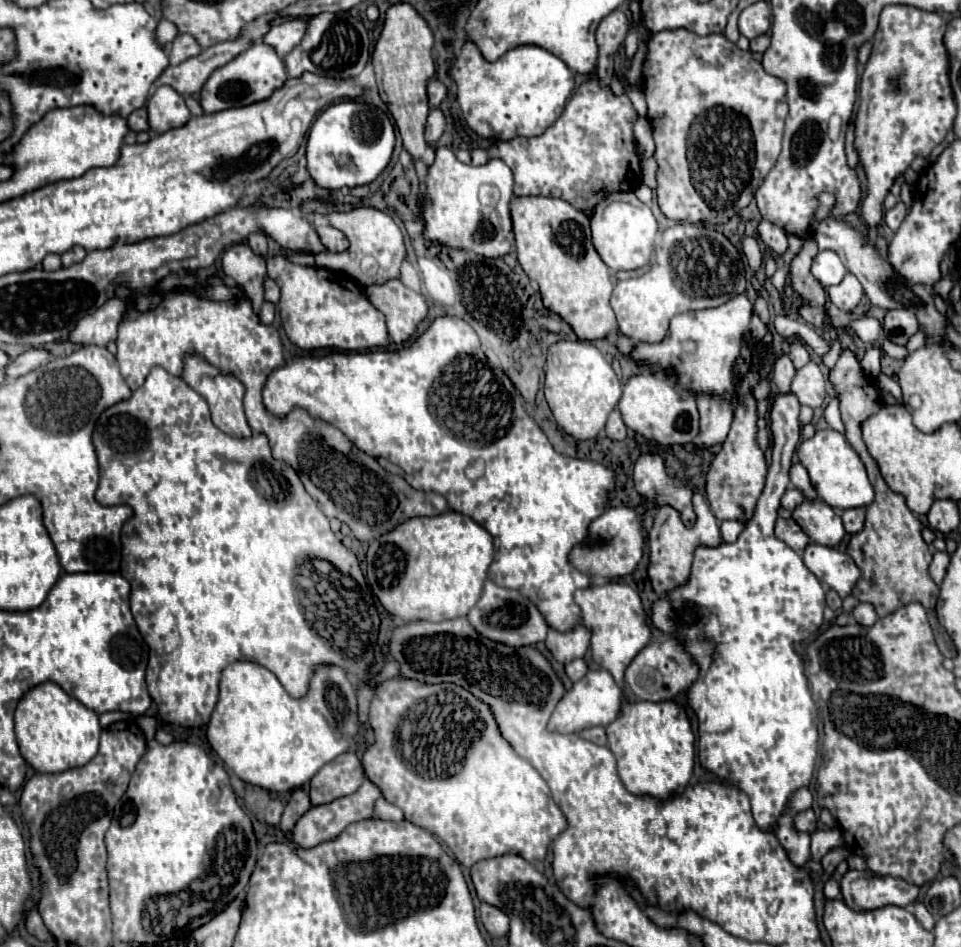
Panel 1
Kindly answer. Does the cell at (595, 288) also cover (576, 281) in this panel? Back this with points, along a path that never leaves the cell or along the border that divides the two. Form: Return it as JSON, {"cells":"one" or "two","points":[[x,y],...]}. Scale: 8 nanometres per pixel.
{"cells":"one","points":[[586,282]]}

